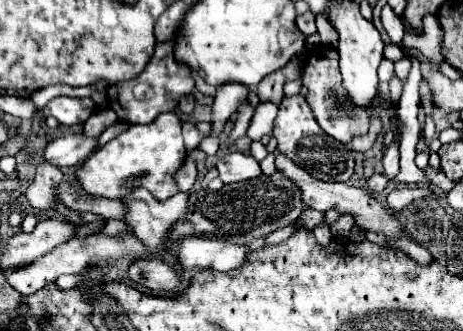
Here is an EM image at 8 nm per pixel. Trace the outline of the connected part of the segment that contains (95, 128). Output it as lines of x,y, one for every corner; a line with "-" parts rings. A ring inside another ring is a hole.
106,109
106,111
98,111
94,113
84,125
82,125
82,133
84,135
90,135
90,137
98,137
104,129
108,129
110,125
114,125
118,121
116,113
112,109

